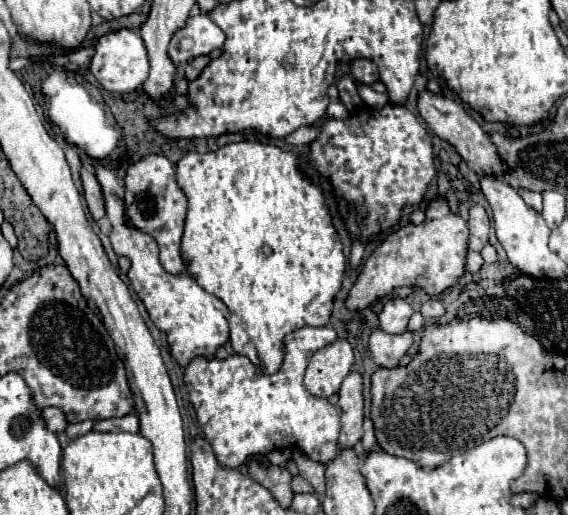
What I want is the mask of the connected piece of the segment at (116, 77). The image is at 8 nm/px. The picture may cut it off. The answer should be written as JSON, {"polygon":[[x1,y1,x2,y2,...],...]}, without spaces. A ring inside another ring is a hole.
{"polygon":[[122,28,116,32,108,32,104,34,98,42,96,42,96,54,92,58,90,64,90,72,96,76,96,80,114,94,126,94,126,92,134,92,136,88,140,88,144,84,144,80,148,78,148,54,142,42,142,36,134,30]]}

